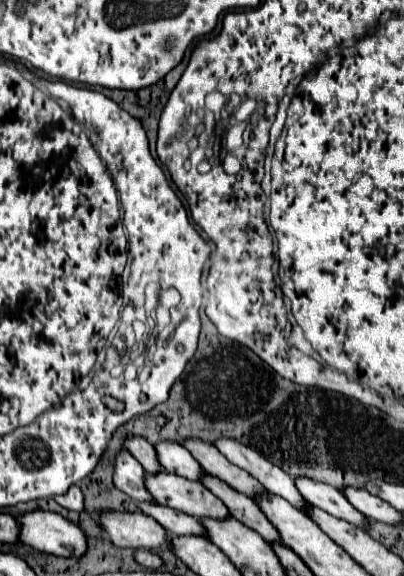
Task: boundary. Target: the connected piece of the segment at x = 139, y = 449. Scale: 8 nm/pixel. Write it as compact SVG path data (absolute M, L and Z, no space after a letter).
M130 435L124 439L124 447L132 453L132 457L136 457L142 463L146 473L158 473L160 471L160 465L156 461L156 451L146 439L140 439L140 435L138 437Z

